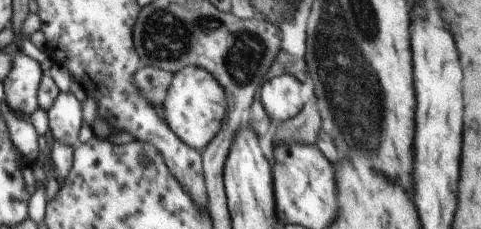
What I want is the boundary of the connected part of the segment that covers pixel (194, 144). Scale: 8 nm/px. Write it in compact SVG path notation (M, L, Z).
M188 66L173 74L163 110L168 127L192 149L202 152L220 131L228 107L225 89L204 68Z

